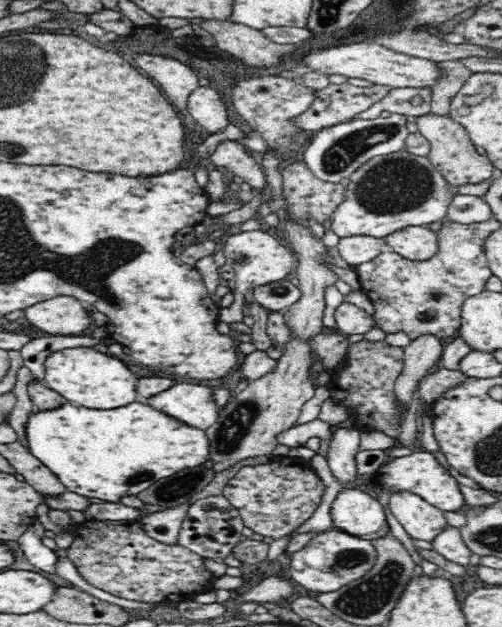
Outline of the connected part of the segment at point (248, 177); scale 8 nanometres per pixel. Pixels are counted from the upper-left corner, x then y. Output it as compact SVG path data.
M235 140L225 141L219 145L213 152L210 162L214 166L229 169L258 193L263 193L265 188L268 189L262 166L253 159L251 153L247 152L242 144Z

